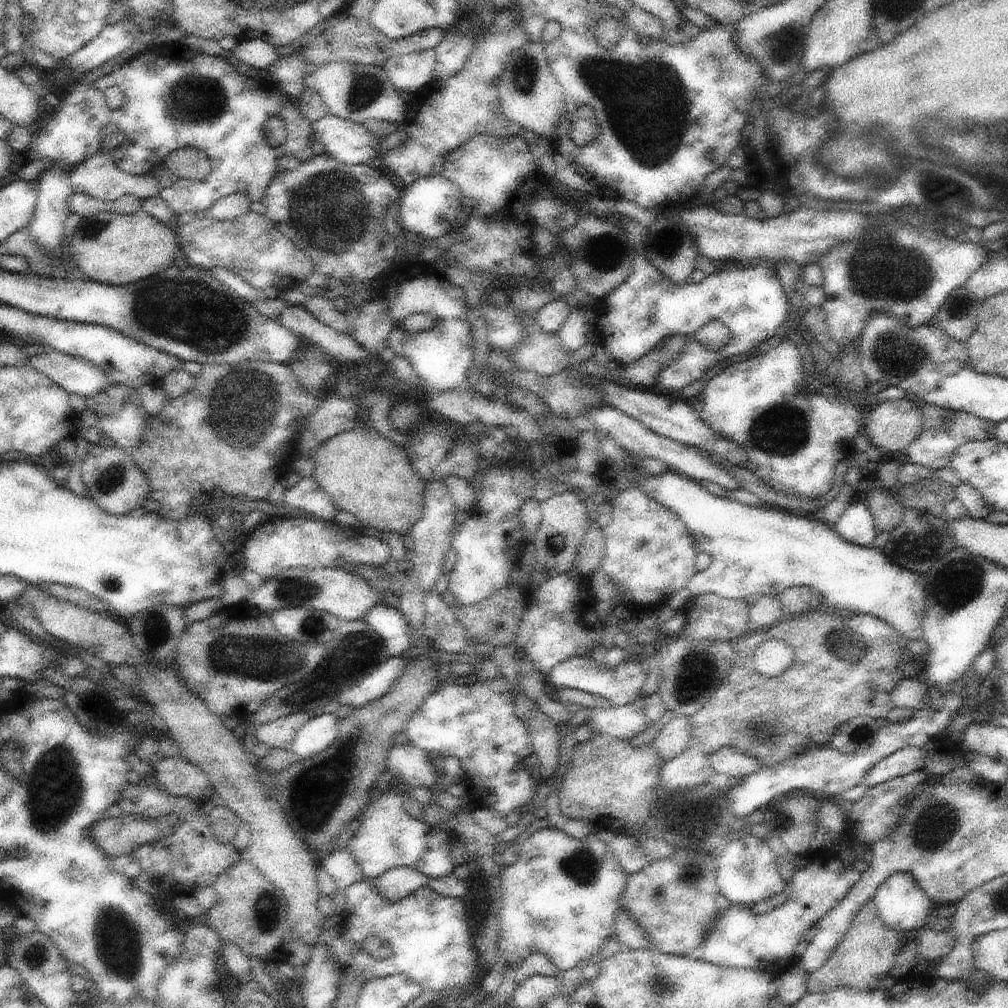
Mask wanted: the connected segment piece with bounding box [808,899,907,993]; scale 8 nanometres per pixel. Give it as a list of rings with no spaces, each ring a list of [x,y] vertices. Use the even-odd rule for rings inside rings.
[[[875,900],[860,908],[846,936],[834,949],[832,956],[816,972],[810,973],[808,993],[828,992],[832,988],[860,988],[873,991],[875,982],[890,976],[900,950],[907,945],[905,934],[886,926],[878,914]]]

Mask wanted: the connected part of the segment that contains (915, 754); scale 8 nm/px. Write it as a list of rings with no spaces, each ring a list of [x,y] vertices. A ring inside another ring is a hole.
[[[902,747],[874,764],[874,768],[864,778],[864,787],[869,789],[889,780],[902,778],[902,776],[916,772],[916,770],[921,770],[927,757],[928,752],[924,747]]]

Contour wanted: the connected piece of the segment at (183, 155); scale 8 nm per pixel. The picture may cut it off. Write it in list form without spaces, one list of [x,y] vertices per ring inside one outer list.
[[[182,147],[172,151],[162,164],[180,181],[204,181],[212,174],[210,158],[196,147]]]

